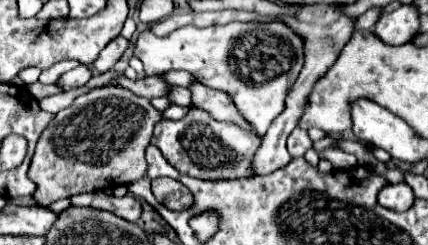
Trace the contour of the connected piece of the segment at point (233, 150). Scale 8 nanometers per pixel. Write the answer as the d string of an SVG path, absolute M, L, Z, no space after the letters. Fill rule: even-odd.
M190 108L182 120L160 120L154 128L152 144L156 144L168 164L172 164L184 176L196 176L202 180L230 180L250 174L248 166L260 146L260 138L252 134L252 130L218 122L208 112Z

